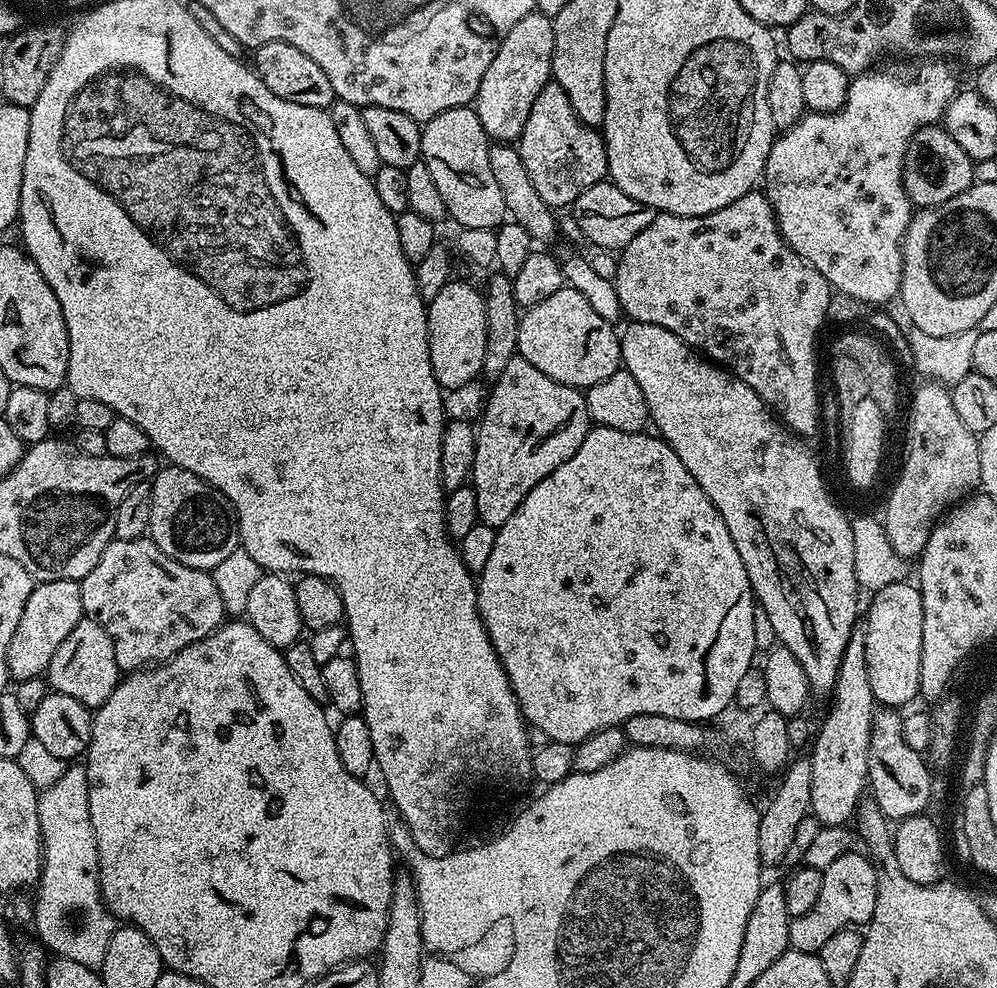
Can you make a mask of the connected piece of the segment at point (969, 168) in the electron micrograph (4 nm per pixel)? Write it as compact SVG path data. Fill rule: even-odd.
M927 124L924 128L919 128L914 134L914 138L908 143L906 158L904 159L904 169L902 170L902 182L909 198L917 209L933 208L942 202L950 202L962 190L966 190L975 181L975 163L950 138L950 134L943 126Z

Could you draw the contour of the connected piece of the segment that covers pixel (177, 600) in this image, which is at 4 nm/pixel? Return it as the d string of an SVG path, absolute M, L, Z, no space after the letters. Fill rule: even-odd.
M113 538L102 550L94 570L79 581L79 586L85 617L98 622L98 626L110 634L110 642L114 642L114 658L118 658L118 666L124 674L139 672L142 668L172 659L186 646L216 631L226 620L222 595L218 592L211 571L191 568L170 558L150 538Z

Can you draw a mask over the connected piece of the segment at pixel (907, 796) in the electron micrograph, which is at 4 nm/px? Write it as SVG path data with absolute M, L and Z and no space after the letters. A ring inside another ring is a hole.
M880 710L873 715L868 782L871 799L876 801L878 810L882 810L885 821L888 822L919 816L927 809L924 807L934 800L932 772L925 757L915 752L906 742L904 722L899 711Z

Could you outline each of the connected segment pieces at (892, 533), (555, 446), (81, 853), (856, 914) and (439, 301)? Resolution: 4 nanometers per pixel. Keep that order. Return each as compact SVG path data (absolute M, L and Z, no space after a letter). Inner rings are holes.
M937 382L922 384L912 400L912 421L908 424L908 457L904 460L904 469L888 496L888 505L882 515L890 546L894 546L894 550L898 550L898 554L905 558L919 557L941 517L969 494L975 493L980 482L980 441L977 433L966 430L962 418L958 418L958 413L954 411L952 393L945 385Z
M515 355L507 363L500 377L491 385L488 393L488 405L484 407L484 415L478 421L476 428L476 453L470 483L474 494L478 494L478 518L480 523L491 528L500 528L514 510L566 458L570 458L582 446L586 434L593 427L592 419L586 406L584 392L571 388L562 382L554 382L538 366L530 366L520 355Z
M72 762L49 788L37 795L40 838L44 842L44 859L40 865L40 879L34 888L34 929L40 940L59 959L79 962L81 966L99 970L106 958L106 946L118 924L100 899L100 867L94 826L90 822L88 805L88 769L83 763Z
M853 850L834 858L830 866L823 868L822 890L818 902L806 910L806 914L795 917L790 922L789 949L794 952L815 952L819 954L822 945L838 930L849 926L864 926L874 914L876 901L876 871L872 861L863 851Z
M453 278L446 286L442 286L442 290L438 290L434 299L427 301L430 366L441 389L466 386L466 382L481 375L486 351L484 295L479 287L476 289L464 280Z

